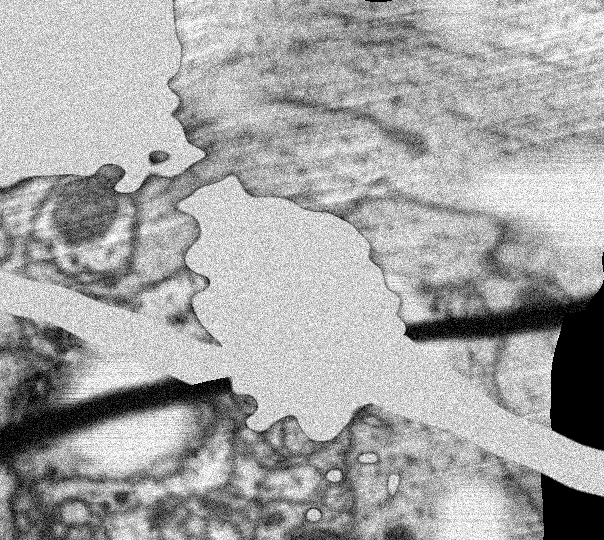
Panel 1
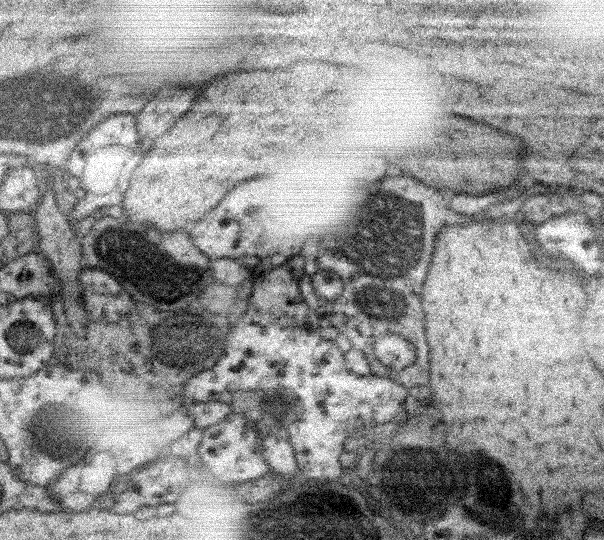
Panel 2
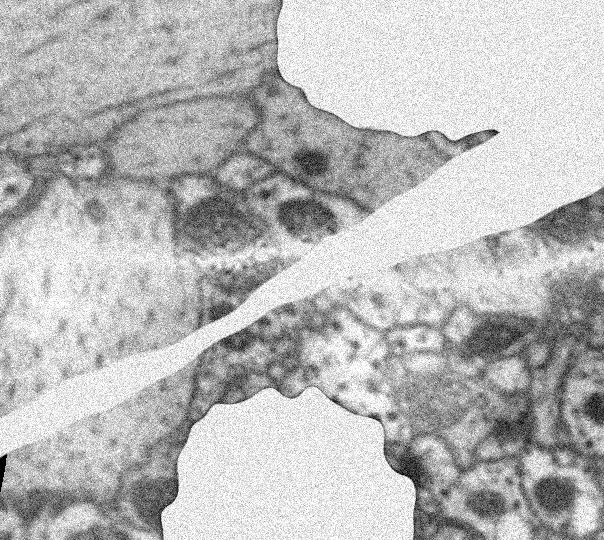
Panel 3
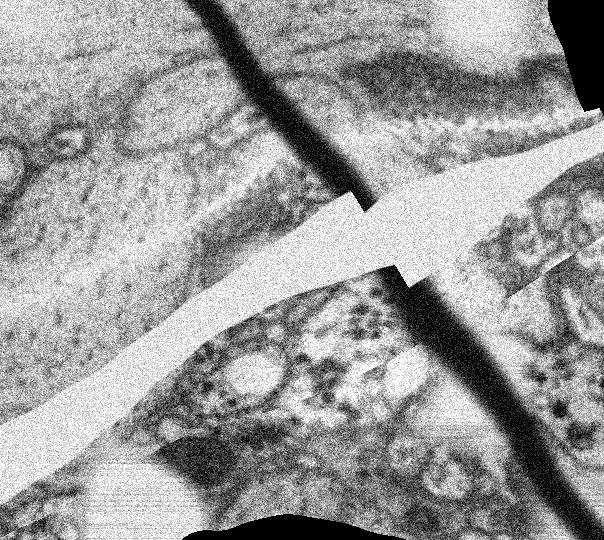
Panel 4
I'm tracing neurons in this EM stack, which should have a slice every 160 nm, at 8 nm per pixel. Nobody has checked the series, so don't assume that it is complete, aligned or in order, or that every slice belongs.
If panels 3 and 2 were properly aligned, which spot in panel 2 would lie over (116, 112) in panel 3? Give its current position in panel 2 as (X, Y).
(480, 124)

